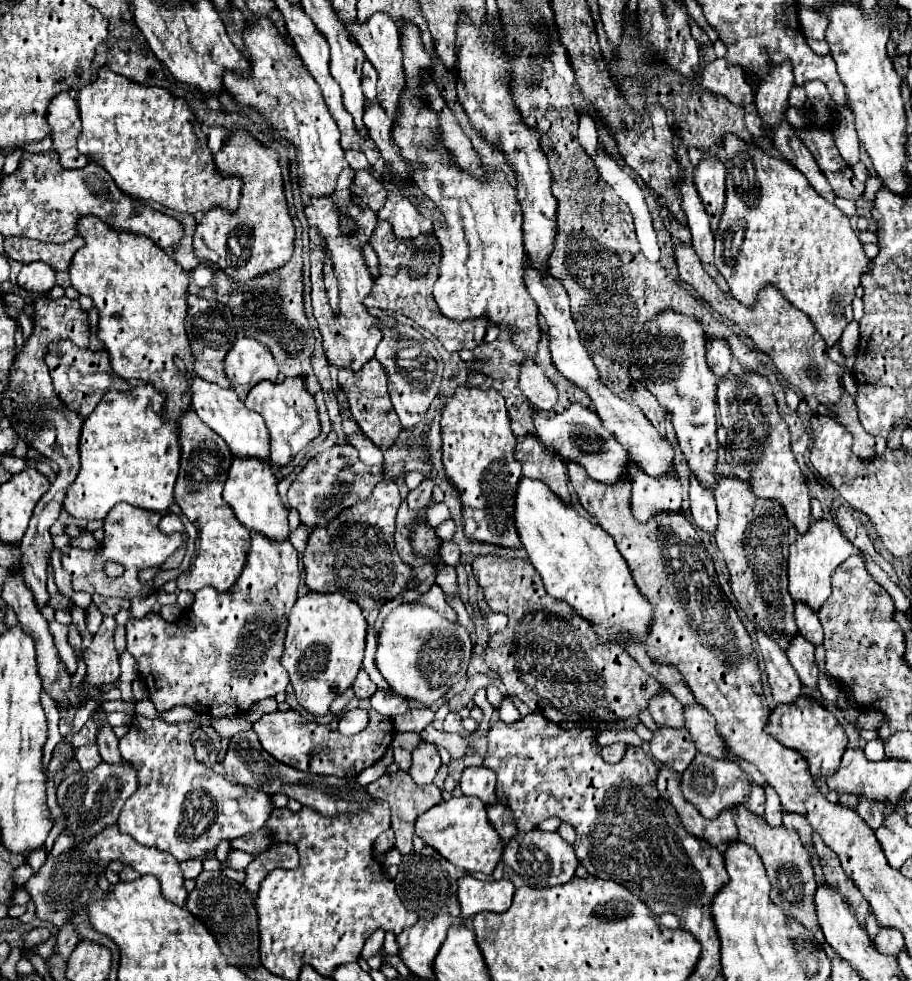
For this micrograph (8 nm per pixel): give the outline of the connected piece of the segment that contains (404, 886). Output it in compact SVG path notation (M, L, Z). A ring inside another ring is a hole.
M425 845L421 851L415 851L415 853L401 857L395 883L397 883L397 893L403 899L403 905L407 909L415 911L419 917L431 919L431 917L441 915L441 913L457 917L459 915L459 901L457 901L455 893L457 893L457 879L463 875L465 875L463 869L451 865L433 847ZM409 881L411 881L411 885L409 885ZM409 895L411 895L411 899L409 899Z

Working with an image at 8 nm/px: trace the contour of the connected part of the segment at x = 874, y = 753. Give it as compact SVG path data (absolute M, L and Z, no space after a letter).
M879 739L869 741L869 743L865 745L863 751L865 751L867 759L871 759L871 761L881 761L881 759L885 759L885 753L883 753L883 741L879 741Z

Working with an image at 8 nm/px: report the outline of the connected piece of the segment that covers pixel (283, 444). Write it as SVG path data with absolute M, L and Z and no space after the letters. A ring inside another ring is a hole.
M285 377L283 383L259 381L249 391L245 405L251 411L257 411L265 419L265 425L271 435L271 461L275 465L287 465L321 431L315 399L305 389L305 383L301 377Z

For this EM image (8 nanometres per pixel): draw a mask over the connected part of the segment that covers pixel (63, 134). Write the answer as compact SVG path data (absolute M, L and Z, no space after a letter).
M67 93L55 95L47 109L47 121L51 127L53 149L59 153L61 165L67 169L81 169L89 161L85 155L77 151L77 135L79 135L79 107L77 101Z

